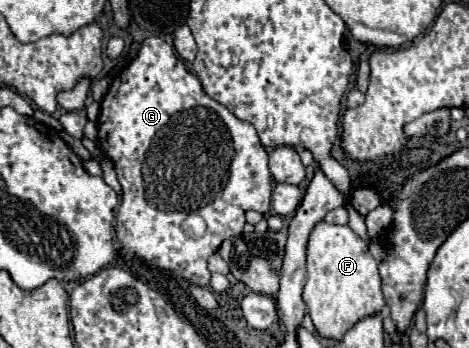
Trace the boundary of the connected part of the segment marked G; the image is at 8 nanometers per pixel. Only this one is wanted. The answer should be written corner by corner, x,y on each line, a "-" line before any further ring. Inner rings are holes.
158,36
146,38
138,56
112,80
98,116
96,144
114,162
122,184
122,204
116,212
116,238
120,244
146,264
174,270
192,284
208,286
206,260
226,238
242,234
246,210
264,214
270,208
274,178
268,170
268,152
260,144
254,126
238,120
226,106
212,100
202,90
198,76
-
190,212
200,214
208,226
200,238
190,238
180,228

